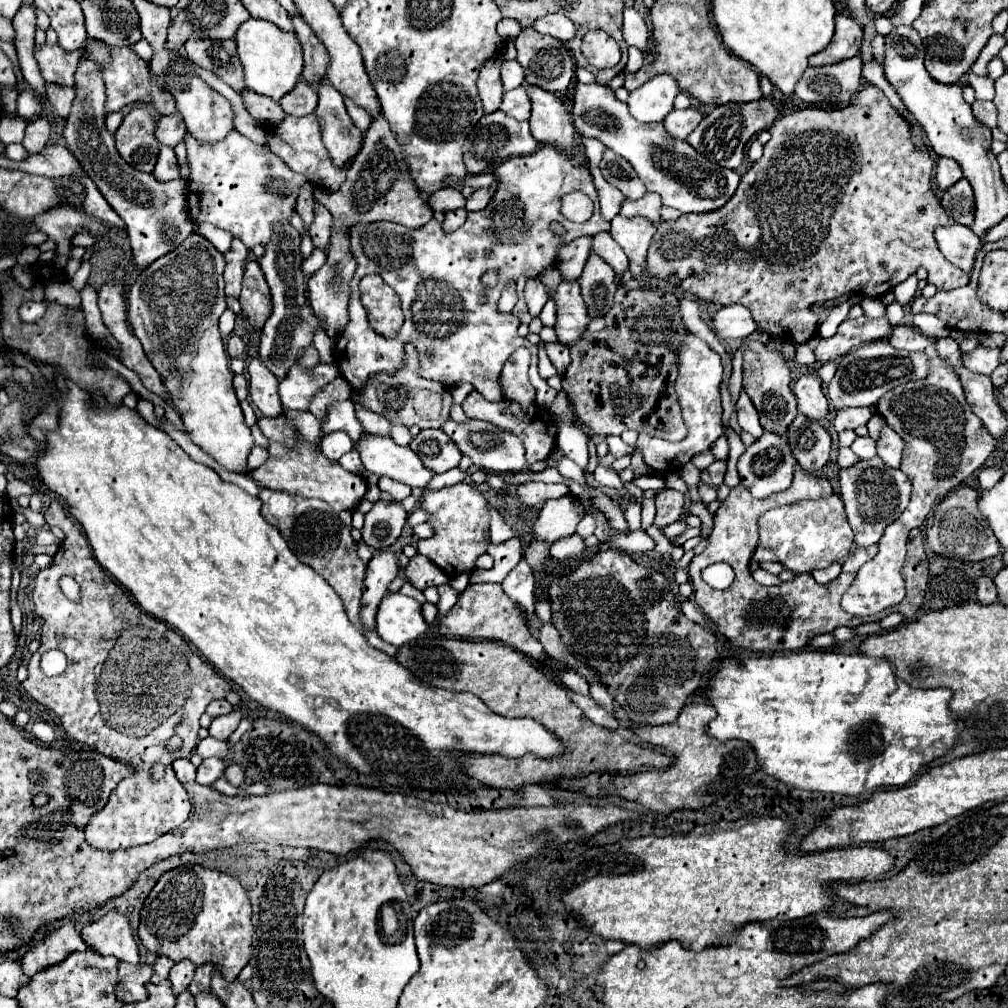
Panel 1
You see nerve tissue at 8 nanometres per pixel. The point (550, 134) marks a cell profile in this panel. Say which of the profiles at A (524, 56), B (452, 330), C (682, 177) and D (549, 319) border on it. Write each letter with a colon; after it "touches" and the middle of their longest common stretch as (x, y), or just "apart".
A: touches (543, 88)
B: touches (560, 150)
C: touches (573, 123)
D: apart

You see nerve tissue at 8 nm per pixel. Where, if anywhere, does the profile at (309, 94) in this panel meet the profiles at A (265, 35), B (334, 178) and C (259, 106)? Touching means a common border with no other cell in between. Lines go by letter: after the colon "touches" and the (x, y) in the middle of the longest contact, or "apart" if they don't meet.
A: touches (289, 91)
B: touches (300, 115)
C: touches (282, 108)

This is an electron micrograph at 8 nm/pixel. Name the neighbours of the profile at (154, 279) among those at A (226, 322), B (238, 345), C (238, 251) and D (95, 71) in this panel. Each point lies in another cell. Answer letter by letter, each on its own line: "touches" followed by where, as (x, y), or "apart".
A: touches (219, 329)
B: touches (226, 350)
C: touches (225, 263)
D: touches (168, 252)

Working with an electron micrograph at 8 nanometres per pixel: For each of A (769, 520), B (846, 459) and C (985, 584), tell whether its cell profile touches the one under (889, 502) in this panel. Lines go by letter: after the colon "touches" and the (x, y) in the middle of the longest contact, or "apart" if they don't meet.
A: touches (848, 520)
B: touches (850, 466)
C: apart

